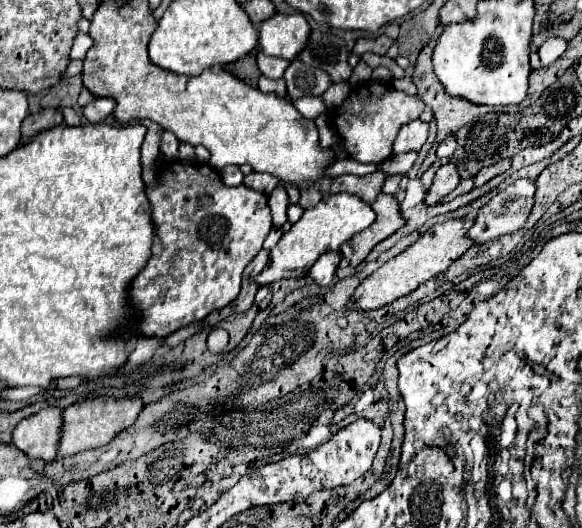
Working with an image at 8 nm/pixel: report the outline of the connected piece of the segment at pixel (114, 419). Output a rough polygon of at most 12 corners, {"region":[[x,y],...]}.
{"region":[[85,399],[63,411],[57,461],[131,427],[139,399]]}

